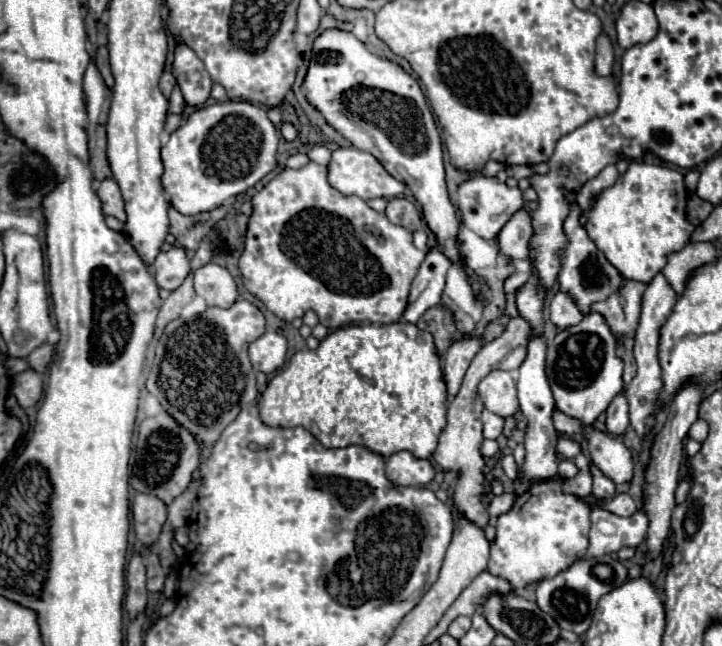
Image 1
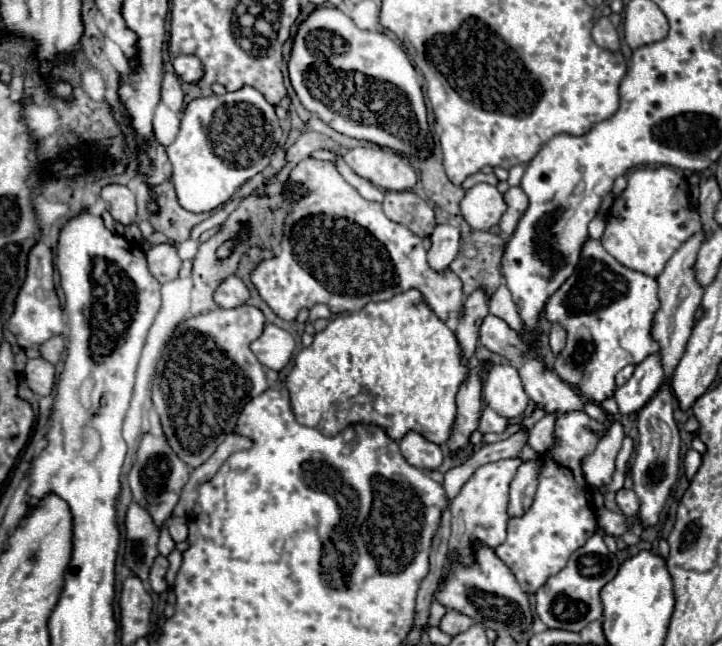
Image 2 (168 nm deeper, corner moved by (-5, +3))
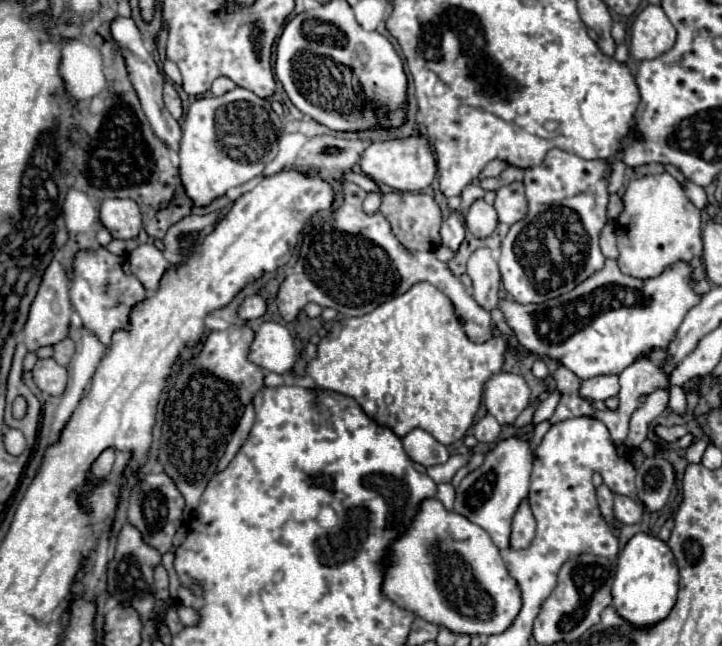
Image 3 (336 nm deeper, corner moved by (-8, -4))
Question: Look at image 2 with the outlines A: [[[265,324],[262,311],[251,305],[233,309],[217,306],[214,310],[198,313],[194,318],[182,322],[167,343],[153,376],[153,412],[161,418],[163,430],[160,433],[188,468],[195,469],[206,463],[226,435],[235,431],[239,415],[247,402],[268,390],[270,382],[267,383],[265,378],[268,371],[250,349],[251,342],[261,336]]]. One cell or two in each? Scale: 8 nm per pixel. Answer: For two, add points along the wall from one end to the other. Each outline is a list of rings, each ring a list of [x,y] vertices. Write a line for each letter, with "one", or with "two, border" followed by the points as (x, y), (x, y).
A: one

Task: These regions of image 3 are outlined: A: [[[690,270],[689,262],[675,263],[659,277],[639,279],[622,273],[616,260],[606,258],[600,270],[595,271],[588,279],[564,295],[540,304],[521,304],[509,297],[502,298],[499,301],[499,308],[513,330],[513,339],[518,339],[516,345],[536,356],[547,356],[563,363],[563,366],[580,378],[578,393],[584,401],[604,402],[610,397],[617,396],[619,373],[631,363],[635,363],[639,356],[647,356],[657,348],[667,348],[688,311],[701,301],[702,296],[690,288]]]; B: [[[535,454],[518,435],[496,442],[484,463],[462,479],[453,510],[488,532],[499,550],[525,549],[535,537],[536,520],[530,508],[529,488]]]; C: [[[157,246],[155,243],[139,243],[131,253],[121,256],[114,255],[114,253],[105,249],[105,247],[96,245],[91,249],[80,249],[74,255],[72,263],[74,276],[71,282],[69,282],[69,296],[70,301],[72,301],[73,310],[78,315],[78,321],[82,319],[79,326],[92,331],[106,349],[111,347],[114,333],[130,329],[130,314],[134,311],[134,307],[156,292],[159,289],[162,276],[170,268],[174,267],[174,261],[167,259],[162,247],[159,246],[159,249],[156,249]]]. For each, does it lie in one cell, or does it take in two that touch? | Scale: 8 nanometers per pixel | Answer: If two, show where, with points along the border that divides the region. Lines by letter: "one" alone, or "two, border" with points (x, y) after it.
A: two, border (618, 375), (601, 374), (581, 380)
B: two, border (528, 496), (517, 506), (512, 515), (510, 547)
C: two, border (126, 255), (128, 269), (149, 295)

